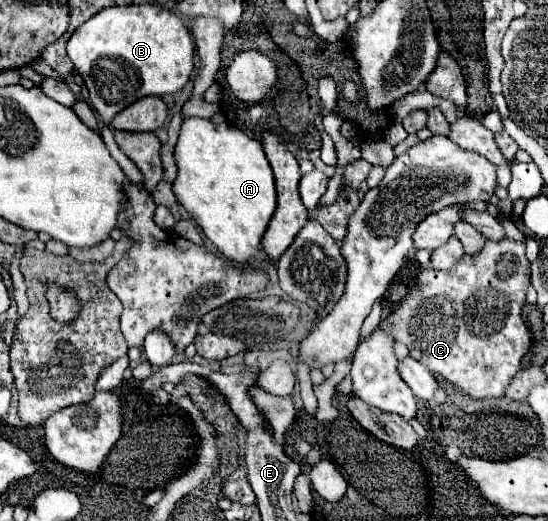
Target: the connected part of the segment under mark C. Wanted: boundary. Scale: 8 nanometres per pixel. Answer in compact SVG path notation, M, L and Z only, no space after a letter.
M487 239L485 247L473 255L463 255L449 271L423 269L407 297L387 315L395 341L407 345L409 355L423 363L431 373L443 377L463 393L483 397L503 397L509 379L519 371L523 355L531 347L529 329L523 323L521 309L531 283L531 267L525 257L525 245L513 239Z

